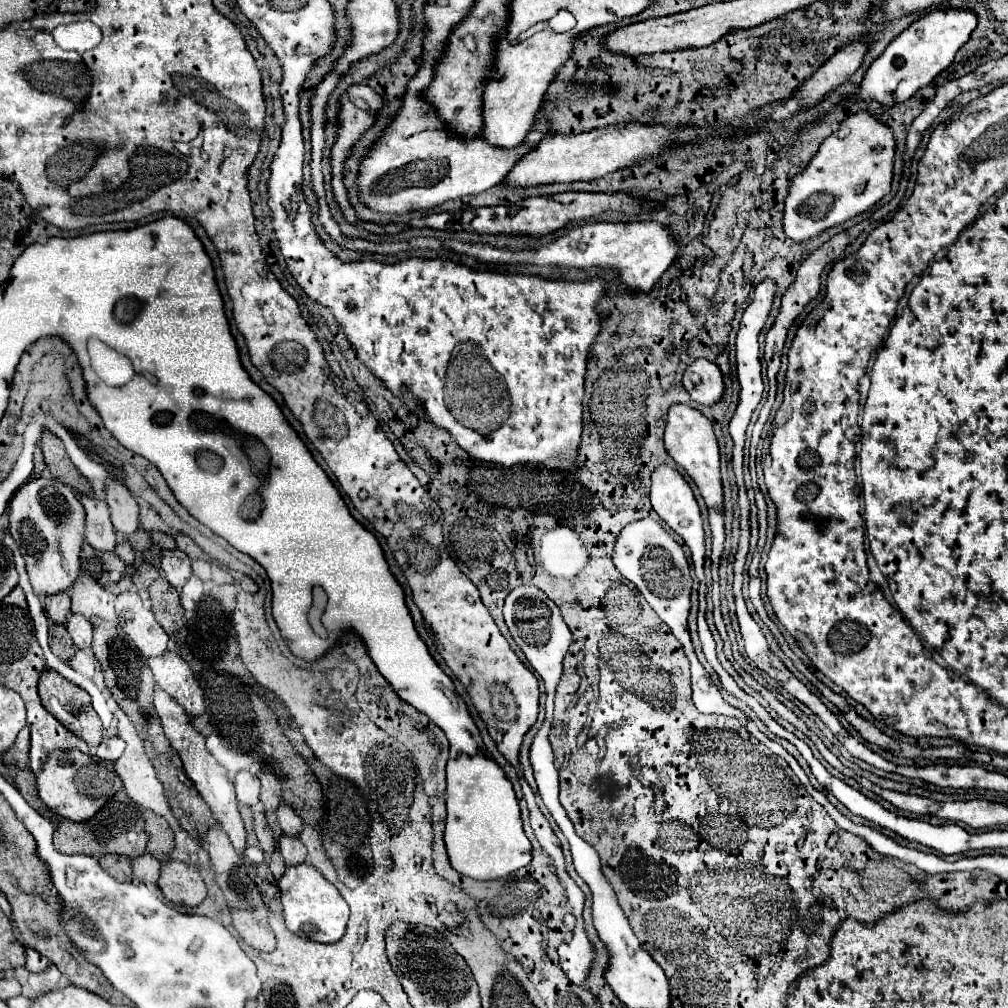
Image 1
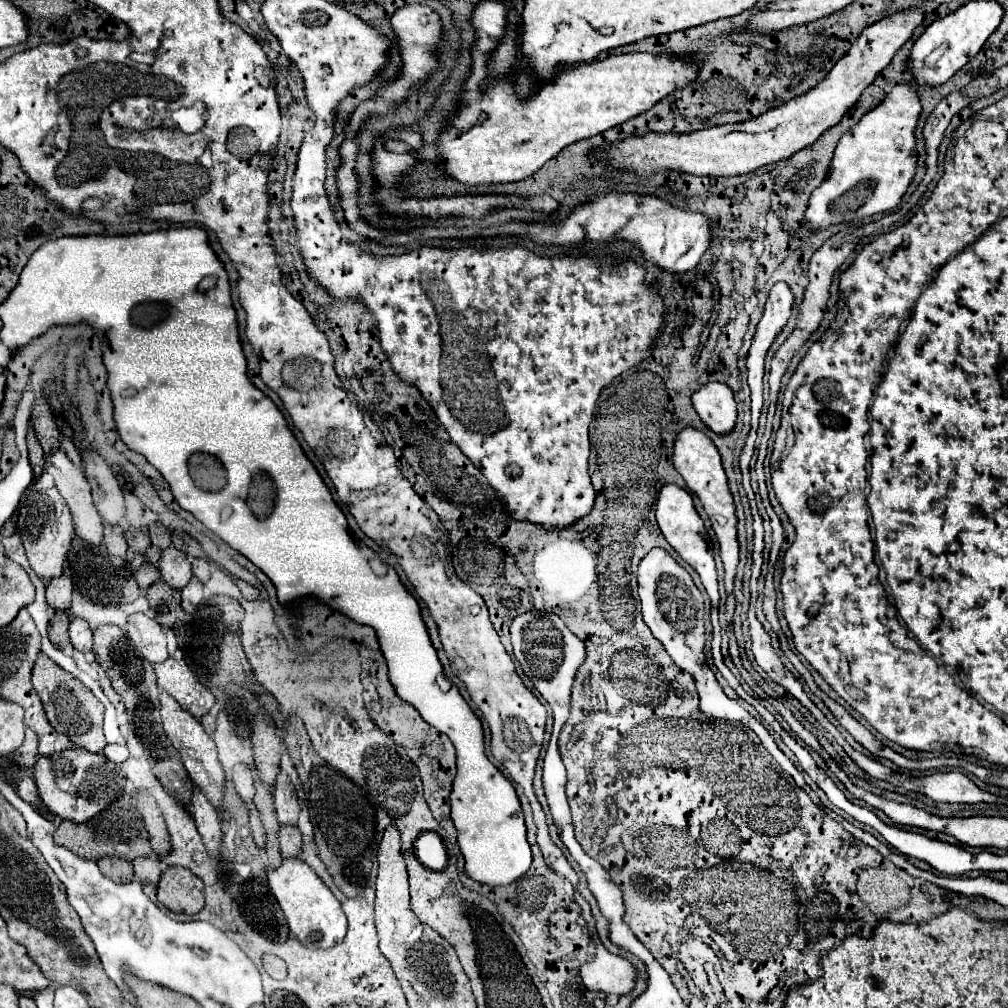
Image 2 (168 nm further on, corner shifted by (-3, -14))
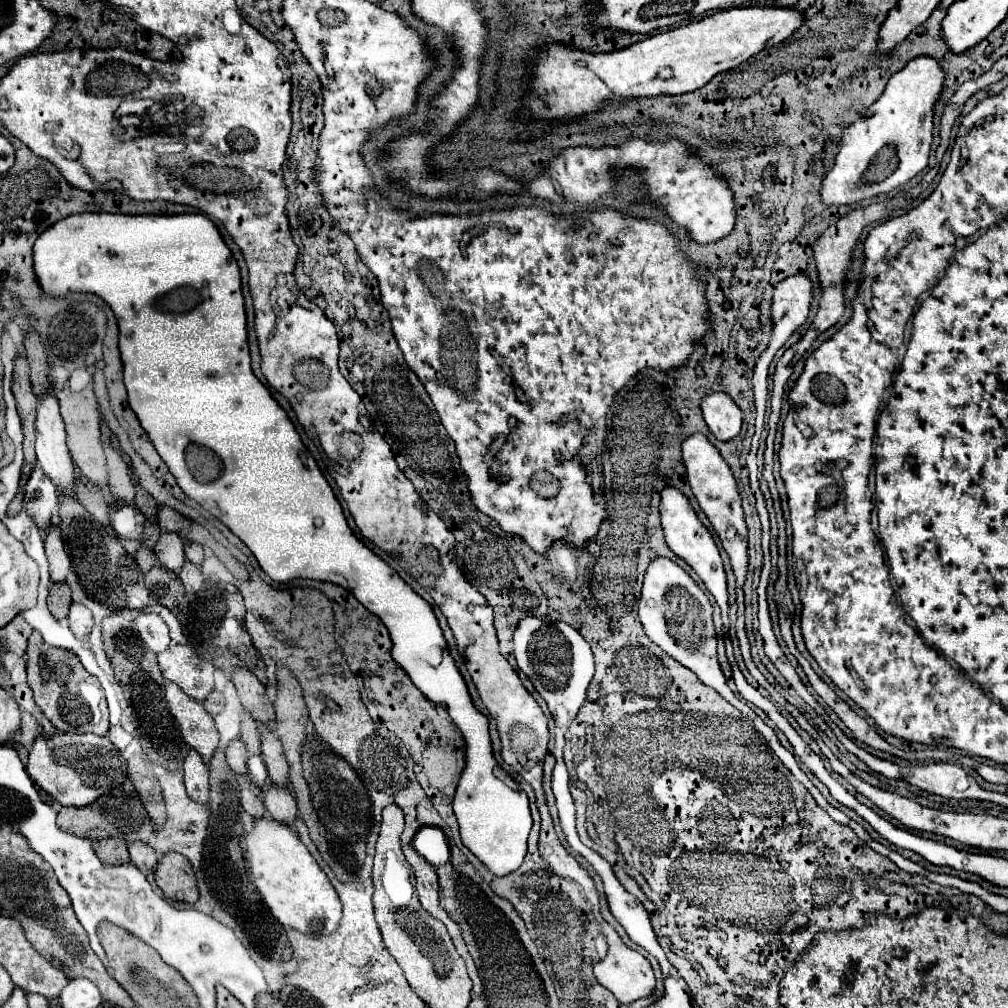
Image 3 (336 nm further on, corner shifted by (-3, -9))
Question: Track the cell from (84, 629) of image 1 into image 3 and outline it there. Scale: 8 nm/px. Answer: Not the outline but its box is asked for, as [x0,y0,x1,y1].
[68,603,94,637]

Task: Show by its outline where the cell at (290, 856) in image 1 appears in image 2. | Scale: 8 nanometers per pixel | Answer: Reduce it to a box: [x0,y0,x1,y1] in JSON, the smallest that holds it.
[278,826,300,858]

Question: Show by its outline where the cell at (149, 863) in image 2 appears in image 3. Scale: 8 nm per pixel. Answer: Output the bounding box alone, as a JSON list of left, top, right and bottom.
[128,841,158,871]

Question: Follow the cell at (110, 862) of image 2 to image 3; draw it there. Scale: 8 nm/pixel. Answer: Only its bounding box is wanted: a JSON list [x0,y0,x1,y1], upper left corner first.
[94,837,130,865]

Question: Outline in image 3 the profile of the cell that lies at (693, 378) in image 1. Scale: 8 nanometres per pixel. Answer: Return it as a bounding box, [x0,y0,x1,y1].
[702,393,742,441]

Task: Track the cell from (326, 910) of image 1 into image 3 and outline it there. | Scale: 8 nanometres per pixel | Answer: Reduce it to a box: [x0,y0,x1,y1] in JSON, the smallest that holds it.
[244,817,342,935]

